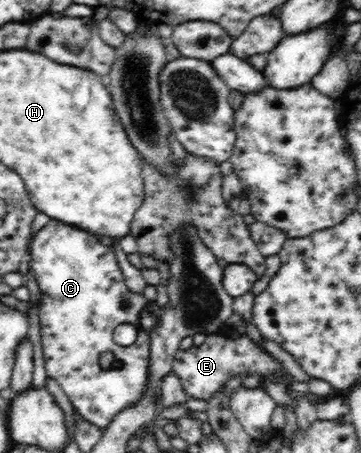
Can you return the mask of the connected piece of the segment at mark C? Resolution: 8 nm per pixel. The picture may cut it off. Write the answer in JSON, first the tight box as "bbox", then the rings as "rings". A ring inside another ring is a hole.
{"bbox":[29,220,150,431],"rings":[[[49,220],[33,237],[30,243],[29,263],[41,295],[37,304],[46,375],[59,383],[80,417],[94,423],[103,431],[113,416],[131,404],[136,404],[146,390],[150,334],[141,332],[131,347],[117,345],[112,335],[115,327],[122,323],[130,323],[141,330],[139,315],[149,301],[143,294],[129,290],[111,246],[99,242],[97,235],[71,224],[63,224],[59,220]],[[105,352],[111,352],[117,357],[117,367],[113,371],[105,371],[99,365],[100,355]]]}

